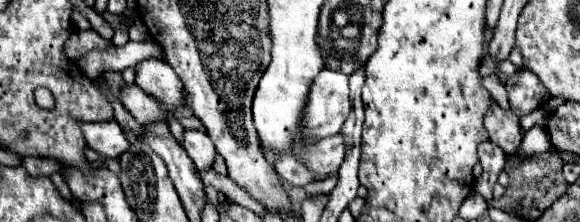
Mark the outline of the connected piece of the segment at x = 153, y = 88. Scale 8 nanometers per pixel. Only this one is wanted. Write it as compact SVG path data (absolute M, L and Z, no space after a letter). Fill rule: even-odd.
M146 58L136 64L136 84L144 90L156 96L168 108L168 125L171 133L178 142L181 142L184 127L174 117L176 106L184 104L184 92L180 92L180 78L164 60L158 58Z

